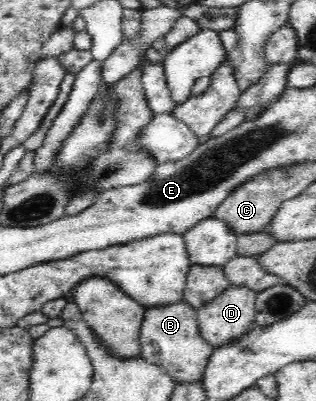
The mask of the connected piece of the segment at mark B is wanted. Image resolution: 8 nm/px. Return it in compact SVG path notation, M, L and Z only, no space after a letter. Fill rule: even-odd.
M183 298L172 305L154 305L144 309L140 327L141 355L146 361L159 365L177 383L203 381L208 357L215 349L202 336L197 320L197 310Z

